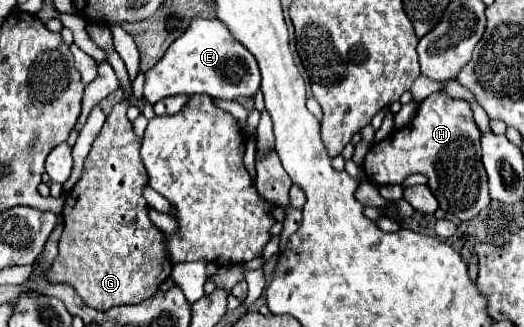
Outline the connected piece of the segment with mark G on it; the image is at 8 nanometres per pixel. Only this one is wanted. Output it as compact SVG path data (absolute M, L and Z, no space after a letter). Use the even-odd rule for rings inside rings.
M89 23L87 33L107 53L107 61L121 81L125 97L113 105L91 145L81 179L67 193L59 257L47 271L47 279L73 285L87 307L107 311L115 305L141 303L151 297L169 277L173 263L169 263L163 233L147 217L147 201L143 199L147 171L139 157L141 141L135 137L131 121L127 119L131 93L127 67L113 47L113 35L107 25Z

